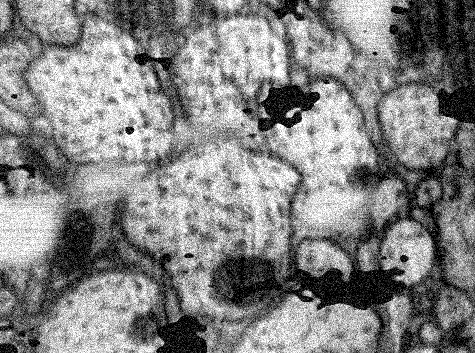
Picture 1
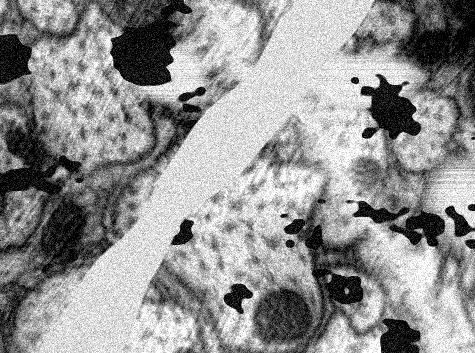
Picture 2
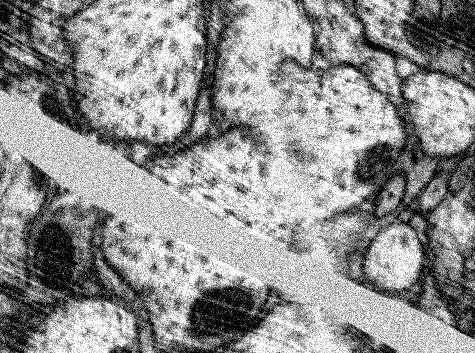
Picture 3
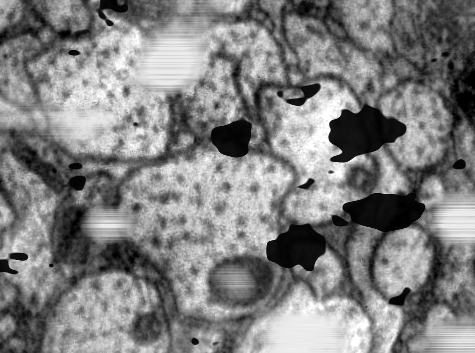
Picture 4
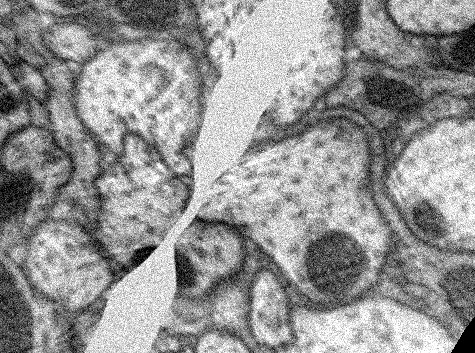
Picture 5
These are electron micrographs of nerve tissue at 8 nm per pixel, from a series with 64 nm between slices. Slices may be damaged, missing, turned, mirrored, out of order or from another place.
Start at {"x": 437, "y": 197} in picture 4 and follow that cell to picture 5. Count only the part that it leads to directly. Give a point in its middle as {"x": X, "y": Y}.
{"x": 167, "y": 344}

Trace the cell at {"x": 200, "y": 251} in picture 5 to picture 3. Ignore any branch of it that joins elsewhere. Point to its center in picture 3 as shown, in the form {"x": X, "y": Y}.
{"x": 355, "y": 144}

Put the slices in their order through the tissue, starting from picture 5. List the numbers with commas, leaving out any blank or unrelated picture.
5, 2, 3, 1, 4

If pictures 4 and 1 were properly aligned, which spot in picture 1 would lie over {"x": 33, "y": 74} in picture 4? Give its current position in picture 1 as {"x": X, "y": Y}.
{"x": 31, "y": 83}

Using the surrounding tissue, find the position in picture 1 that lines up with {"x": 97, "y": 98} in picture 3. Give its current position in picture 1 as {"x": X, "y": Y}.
{"x": 75, "y": 140}

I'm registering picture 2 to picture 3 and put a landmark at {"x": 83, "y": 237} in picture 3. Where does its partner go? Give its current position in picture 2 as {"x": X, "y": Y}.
{"x": 95, "y": 215}

